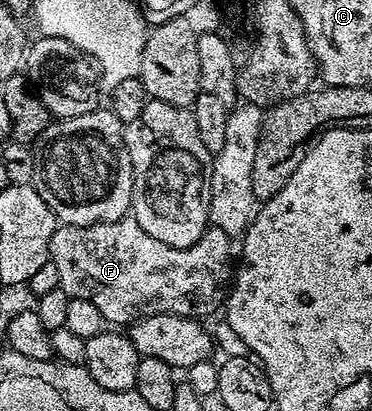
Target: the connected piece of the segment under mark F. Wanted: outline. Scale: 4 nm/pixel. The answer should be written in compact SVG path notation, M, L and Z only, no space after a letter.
M132 217L125 219L117 219L111 223L97 223L96 225L88 225L87 227L71 227L69 225L55 226L54 236L50 242L50 258L49 260L56 265L59 274L58 286L62 288L65 295L71 299L83 299L84 301L92 301L92 305L96 305L96 309L100 309L100 313L104 313L107 324L110 325L129 325L135 323L138 319L143 319L149 315L189 315L191 319L201 320L202 315L206 315L209 311L214 311L223 306L228 298L228 288L232 283L232 267L230 271L230 242L232 236L225 232L224 229L210 225L207 226L205 233L200 237L200 241L196 241L190 247L173 247L172 245L164 245L164 241L156 241L156 237L148 237L148 233L144 233L144 229L140 229L140 225Z

